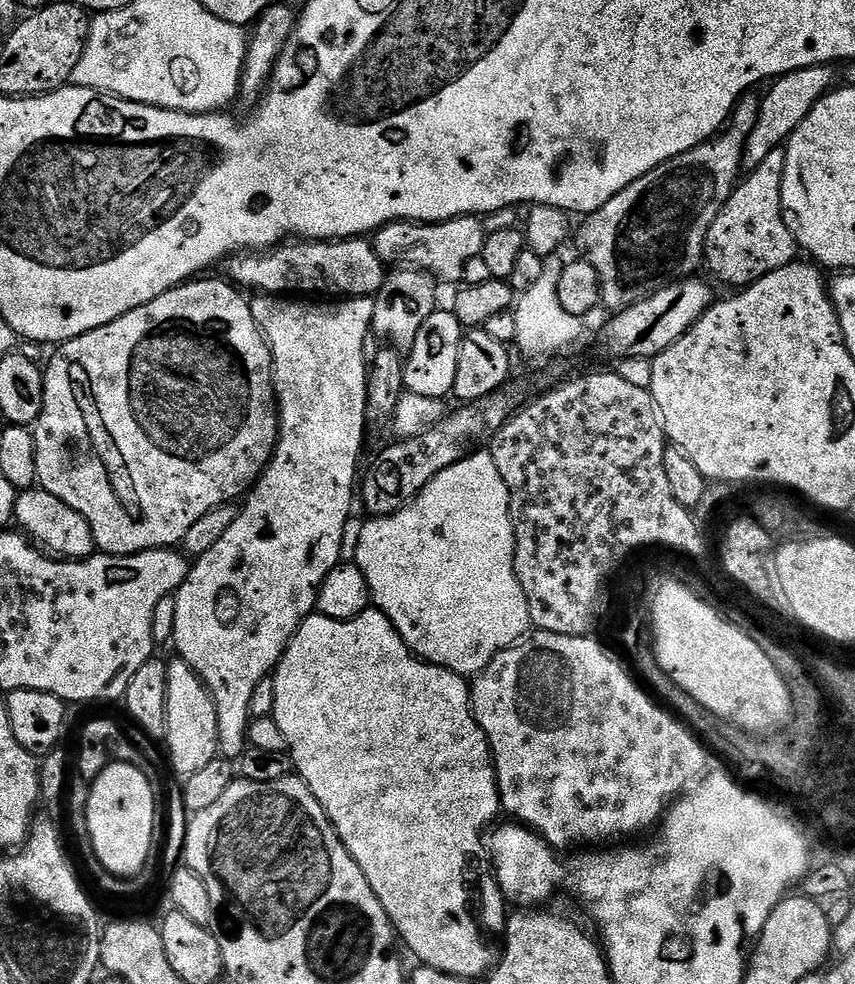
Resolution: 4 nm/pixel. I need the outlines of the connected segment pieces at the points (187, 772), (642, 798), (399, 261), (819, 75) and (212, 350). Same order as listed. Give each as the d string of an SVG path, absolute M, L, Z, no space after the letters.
M172 658L167 661L168 685L166 686L166 743L168 760L180 778L187 778L210 764L218 756L218 710L208 687L185 660Z
M536 632L529 635L523 642L499 652L480 671L479 676L471 681L472 713L478 726L486 734L488 745L492 751L492 763L496 766L496 781L500 787L500 802L503 811L509 812L512 815L509 817L513 821L537 832L544 841L557 850L565 850L564 848L576 850L581 846L604 846L609 842L624 842L627 841L624 840L627 836L636 836L639 832L646 831L647 828L655 829L663 820L664 813L668 811L673 801L689 786L695 785L709 771L708 756L704 753L705 745L679 719L674 718L671 711L661 707L637 683L633 673L627 667L625 668L596 641L596 638Z
M459 216L446 222L437 224L421 224L411 220L396 220L393 224L384 224L374 233L376 252L388 266L399 266L402 268L417 268L419 272L427 272L429 276L437 281L445 280L448 284L459 285L464 279L466 262L480 254L484 245L485 232L482 219L475 216Z
M815 64L809 68L799 68L793 72L788 72L785 76L771 81L770 87L772 87L772 89L766 94L763 93L760 101L760 113L754 122L754 130L750 130L750 138L744 143L742 168L745 173L750 173L758 166L762 166L763 160L767 158L775 148L787 145L788 139L794 134L794 130L798 130L798 126L810 114L812 107L837 83L837 81L835 82L836 70L835 67L826 64Z
M196 278L171 288L166 294L154 298L154 302L138 306L138 310L130 310L130 314L122 314L122 318L98 330L90 330L78 338L67 340L53 351L56 353L52 361L48 368L46 364L43 369L42 414L34 425L38 466L36 479L39 487L54 494L54 498L62 498L70 510L78 510L78 514L90 522L97 549L109 556L129 556L151 548L175 549L183 545L190 526L194 526L202 514L210 514L210 510L218 506L239 501L264 475L264 469L276 453L280 417L276 385L272 383L272 352L268 348L268 341L254 322L252 305L243 291L237 290L227 279L204 279L208 278Z

